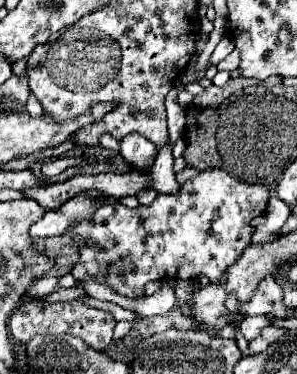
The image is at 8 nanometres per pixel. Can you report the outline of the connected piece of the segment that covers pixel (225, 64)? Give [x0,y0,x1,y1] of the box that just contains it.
[217,48,239,72]

